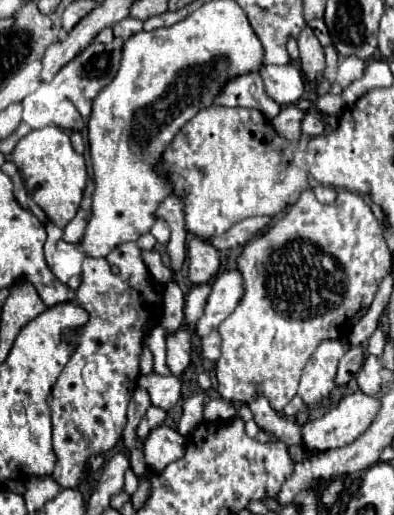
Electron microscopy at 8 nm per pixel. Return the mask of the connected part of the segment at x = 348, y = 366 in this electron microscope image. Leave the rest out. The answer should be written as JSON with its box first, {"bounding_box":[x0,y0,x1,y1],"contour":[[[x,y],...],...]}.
{"bounding_box":[335,346,365,386],"contour":[[[363,346],[349,348],[349,352],[339,362],[339,372],[337,372],[337,380],[335,380],[337,386],[353,380],[357,376],[357,372],[361,370],[363,362],[365,362],[365,348]]]}

